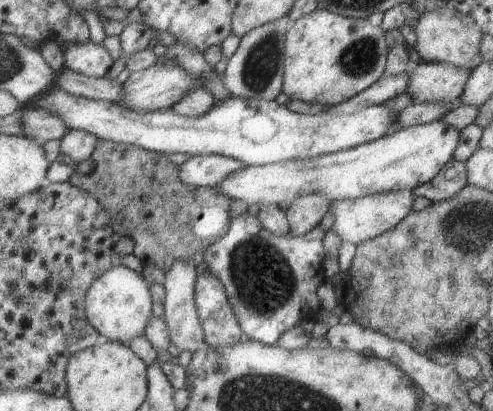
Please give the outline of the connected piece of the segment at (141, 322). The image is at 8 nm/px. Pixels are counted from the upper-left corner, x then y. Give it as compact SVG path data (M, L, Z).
M116 263L108 272L92 282L86 292L86 316L90 324L108 341L120 342L128 346L132 338L145 334L148 322L152 320L152 296L149 282L140 273L125 265Z

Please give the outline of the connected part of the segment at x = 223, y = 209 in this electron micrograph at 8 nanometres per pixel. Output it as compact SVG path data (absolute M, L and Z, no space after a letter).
M98 139L91 159L96 163L94 172L83 175L75 171L68 182L89 192L100 204L108 208L114 226L122 226L122 232L118 234L132 238L135 244L133 254L140 258L144 265L156 266L162 272L168 272L174 262L192 259L197 251L207 249L228 232L231 221L230 205L233 199L220 194L217 186L196 187L184 184L180 180L179 166L174 164L166 153Z

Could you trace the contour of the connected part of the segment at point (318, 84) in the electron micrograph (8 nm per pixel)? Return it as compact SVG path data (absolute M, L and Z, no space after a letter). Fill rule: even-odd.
M318 8L293 21L286 33L282 92L291 100L336 106L380 80L388 53L382 27Z

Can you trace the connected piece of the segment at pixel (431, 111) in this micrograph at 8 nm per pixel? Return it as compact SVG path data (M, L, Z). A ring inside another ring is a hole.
M460 100L452 104L410 104L406 106L402 112L399 112L396 122L390 126L388 135L390 133L398 132L402 128L408 128L414 125L421 125L438 120L450 112L456 105L460 105Z

